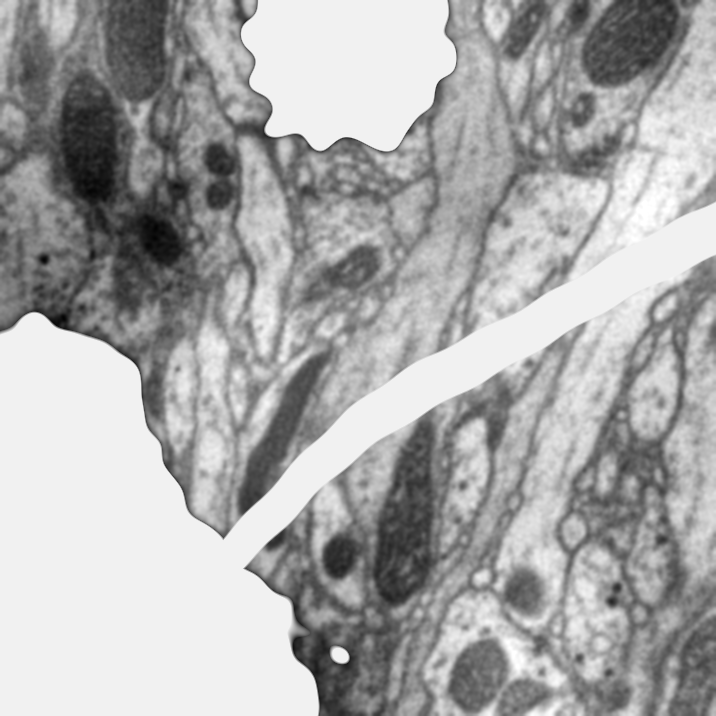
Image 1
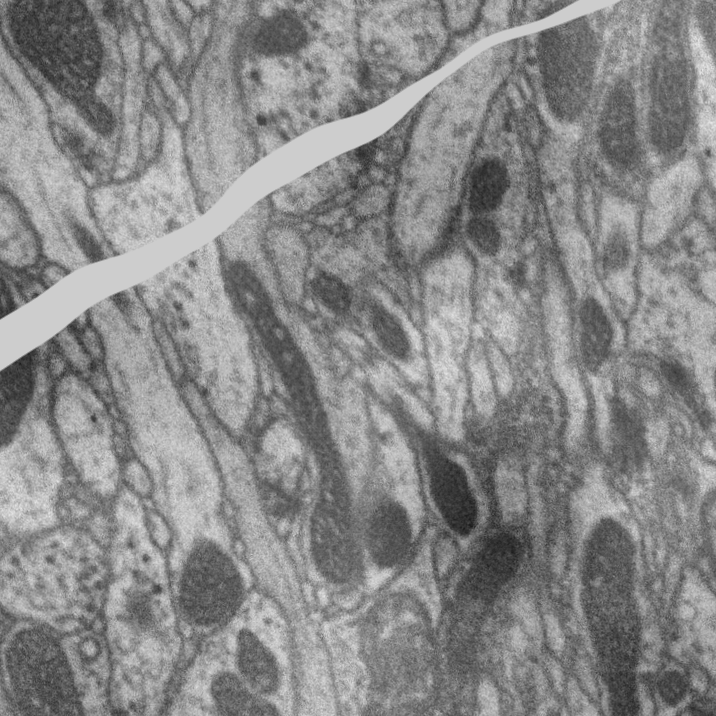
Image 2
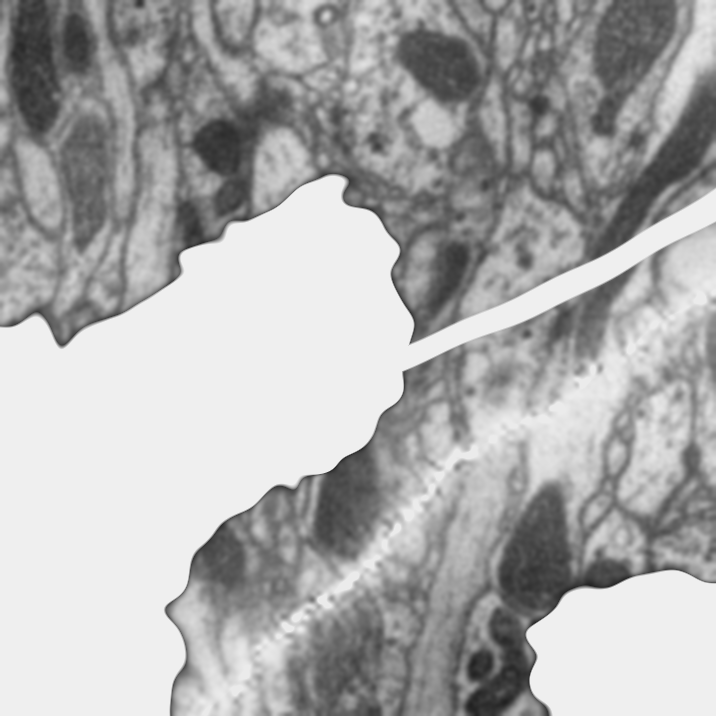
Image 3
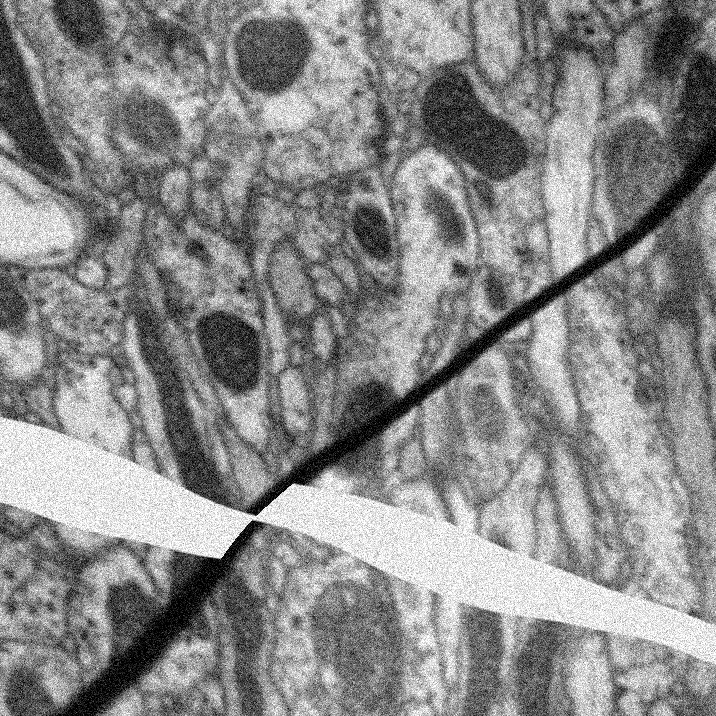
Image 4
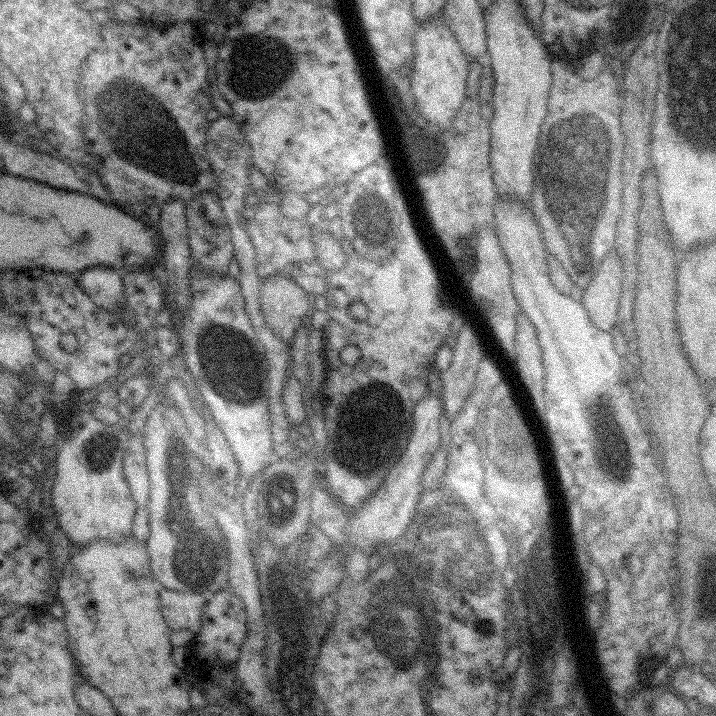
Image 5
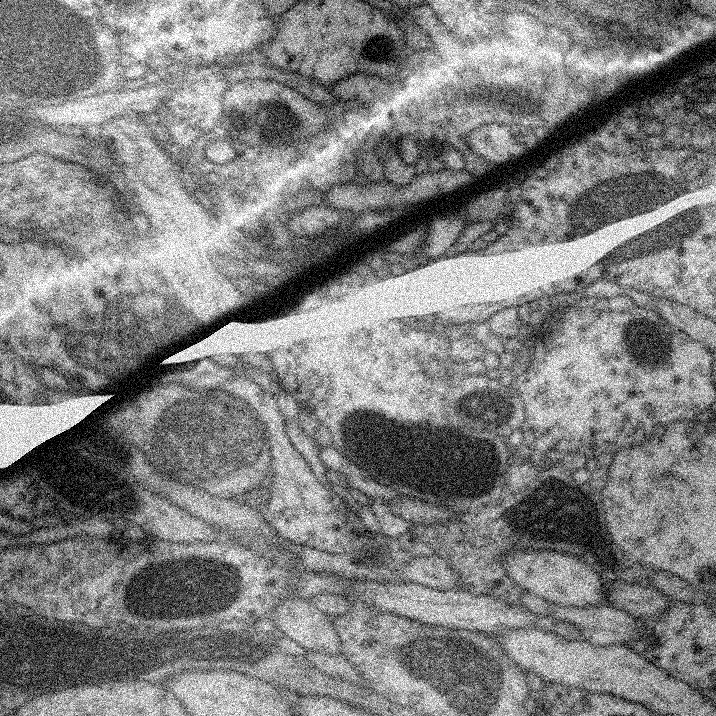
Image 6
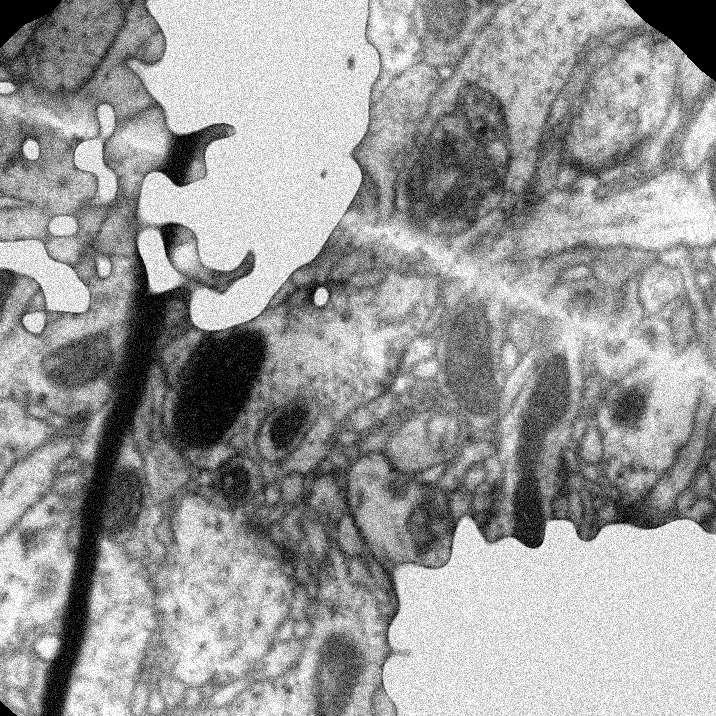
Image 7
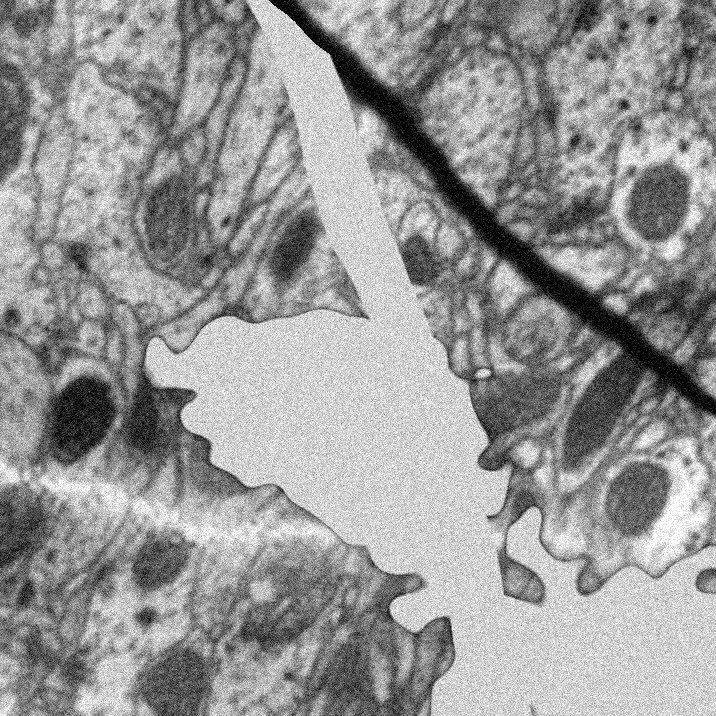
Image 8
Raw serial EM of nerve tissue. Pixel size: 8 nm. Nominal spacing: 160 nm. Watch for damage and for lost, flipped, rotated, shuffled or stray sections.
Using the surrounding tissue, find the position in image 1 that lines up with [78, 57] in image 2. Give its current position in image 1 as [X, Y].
[613, 54]

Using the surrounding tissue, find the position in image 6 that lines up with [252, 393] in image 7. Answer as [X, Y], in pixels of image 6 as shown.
[407, 411]

